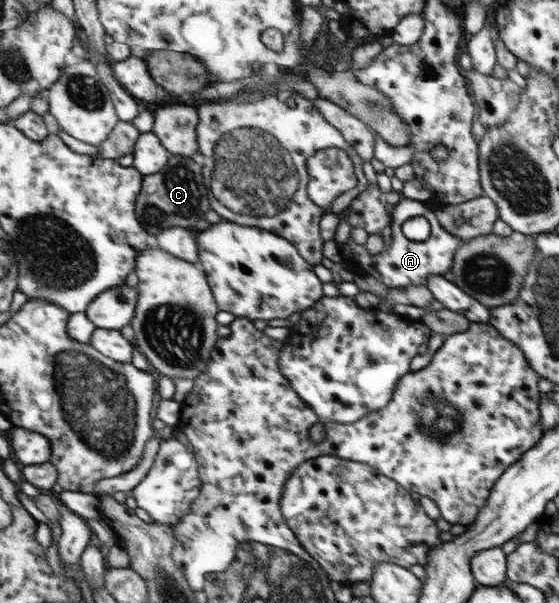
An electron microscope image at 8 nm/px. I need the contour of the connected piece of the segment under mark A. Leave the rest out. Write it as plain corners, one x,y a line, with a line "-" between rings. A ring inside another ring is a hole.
403,197
400,202
394,206
392,211
392,241
389,248
384,248
379,254
372,255
368,253
365,244
356,244
350,238
342,246
343,261
350,265
350,270
362,275
372,275
387,285
388,288
401,288
409,285
427,285
429,275
446,275
448,269
453,266
453,257
458,251
460,245
464,243
461,239
452,235
441,226
437,219
436,212
418,200
412,200
-
412,217
424,217
431,226
431,234
426,241
410,241
403,233
402,226
404,221

